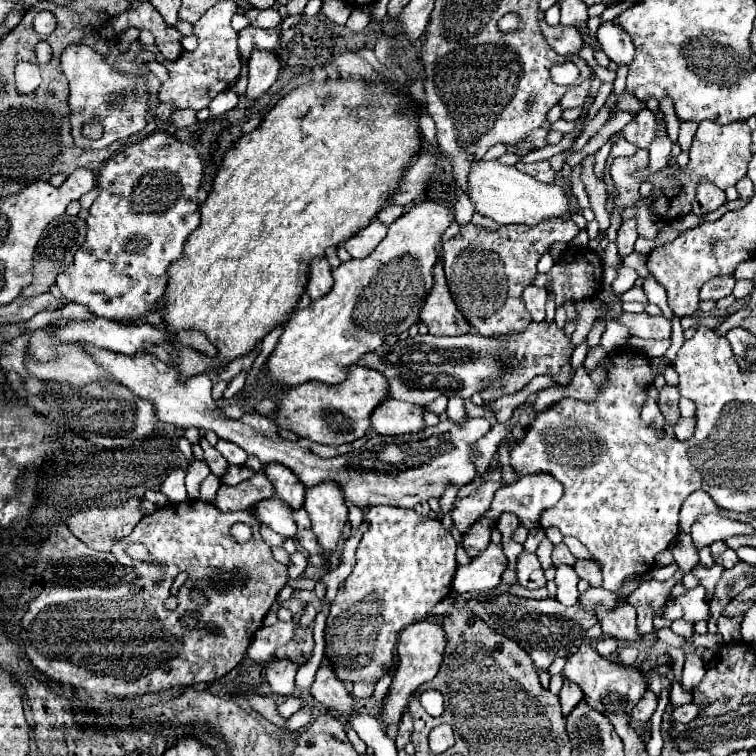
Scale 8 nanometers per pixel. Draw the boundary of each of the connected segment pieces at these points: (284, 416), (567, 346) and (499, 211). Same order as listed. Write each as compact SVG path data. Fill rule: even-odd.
M355 364L349 368L347 378L341 384L329 386L321 382L305 382L285 388L275 412L275 420L283 430L291 430L299 438L339 446L365 436L369 430L369 412L373 412L381 400L385 400L385 378L381 372Z
M531 322L523 332L509 332L497 336L503 344L501 348L501 360L509 362L507 370L501 378L491 382L485 382L486 387L479 392L483 400L493 400L523 389L533 378L539 375L550 375L556 384L567 386L573 376L571 368L571 354L573 344L571 338L565 336L561 328L557 328L553 322Z
M477 160L471 164L467 176L467 196L475 204L475 210L481 216L495 220L497 224L539 224L547 218L557 218L563 212L569 212L567 190L557 184L541 184L529 174L519 172L515 166L505 166L499 162Z

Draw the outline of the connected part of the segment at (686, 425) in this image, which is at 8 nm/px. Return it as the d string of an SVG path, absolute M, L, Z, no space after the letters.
M681 418L681 420L677 422L677 426L675 426L675 436L677 436L681 442L689 440L689 438L693 436L693 432L695 432L695 418Z

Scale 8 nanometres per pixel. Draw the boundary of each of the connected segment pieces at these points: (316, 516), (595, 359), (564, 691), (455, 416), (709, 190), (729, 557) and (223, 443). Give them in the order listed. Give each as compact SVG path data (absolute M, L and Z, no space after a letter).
M327 480L323 484L307 488L303 508L309 512L313 532L317 534L327 558L329 552L337 546L347 520L347 506L341 494L341 486Z
M600 345L590 349L584 360L584 367L586 367L587 371L588 367L593 367L593 369L595 369L597 366L599 366L599 362L603 360L603 355L606 356L606 352Z
M563 680L563 688L559 692L559 700L561 700L561 706L563 706L563 714L567 716L583 700L583 692L575 682Z
M449 398L449 406L447 406L447 416L451 420L465 420L465 410L463 410L463 400L461 398Z
M701 182L697 188L697 198L693 202L693 214L707 214L717 210L721 204L725 204L725 192L719 190L717 186L709 184L709 182Z
M727 548L727 550L725 550L723 554L719 554L719 556L713 556L713 554L711 554L711 558L713 558L715 564L719 564L719 566L723 566L723 568L733 568L733 564L739 560L737 554L735 554L731 548Z
M219 440L215 448L221 452L221 456L223 456L229 464L243 466L243 464L245 464L245 460L247 460L245 452L241 452L241 448L237 448L237 444L229 444L227 440Z

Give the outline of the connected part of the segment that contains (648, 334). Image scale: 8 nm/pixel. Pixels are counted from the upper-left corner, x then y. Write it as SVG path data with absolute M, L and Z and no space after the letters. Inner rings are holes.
M621 314L619 318L627 328L631 336L639 338L653 338L653 340L667 340L671 338L671 322L659 314L659 316L649 316L649 314Z

